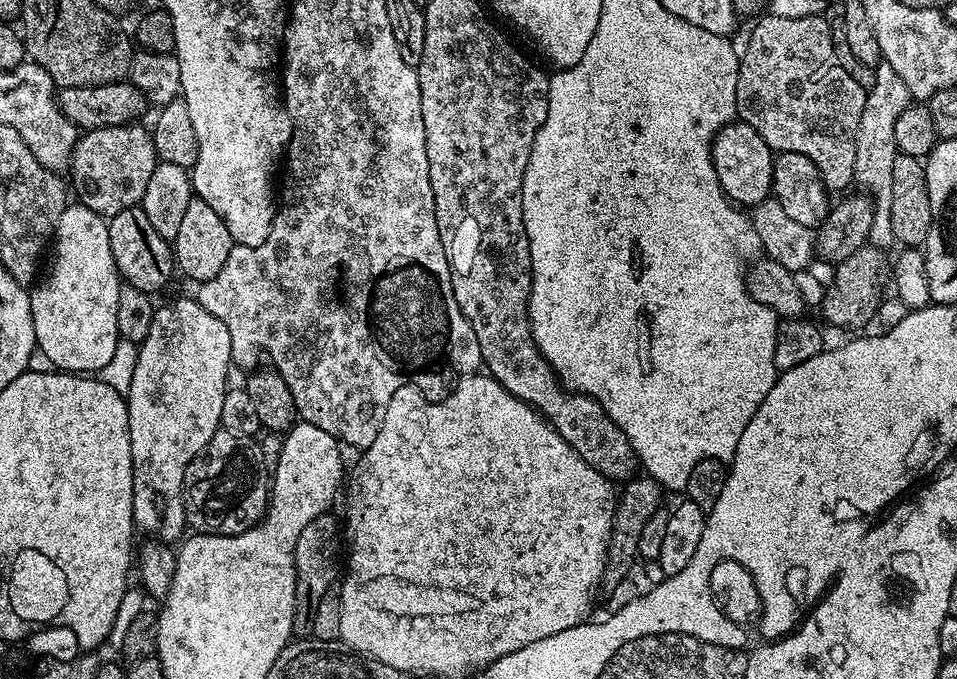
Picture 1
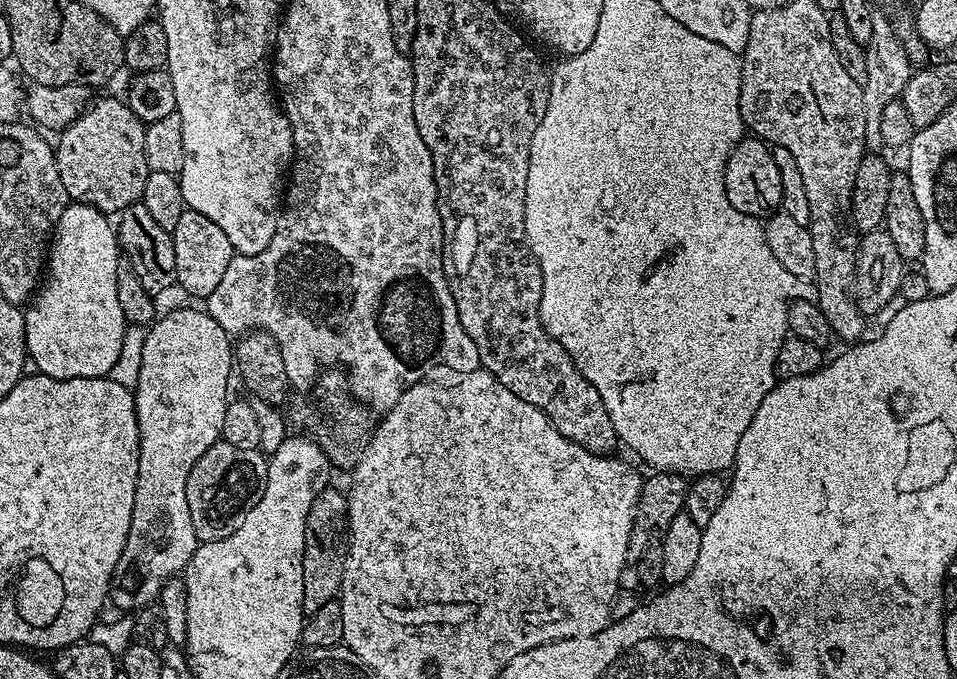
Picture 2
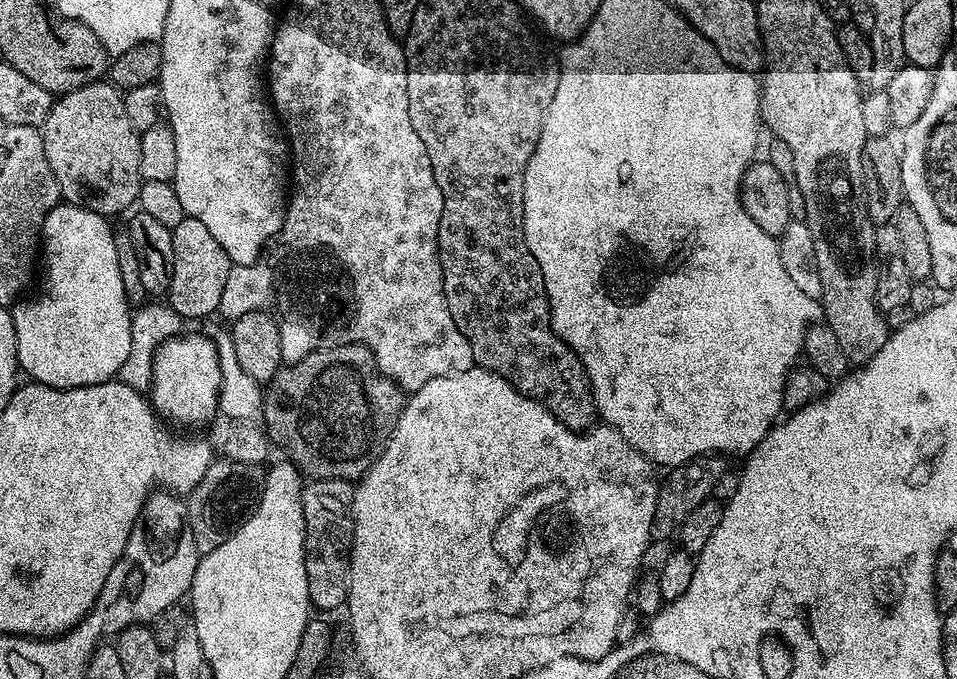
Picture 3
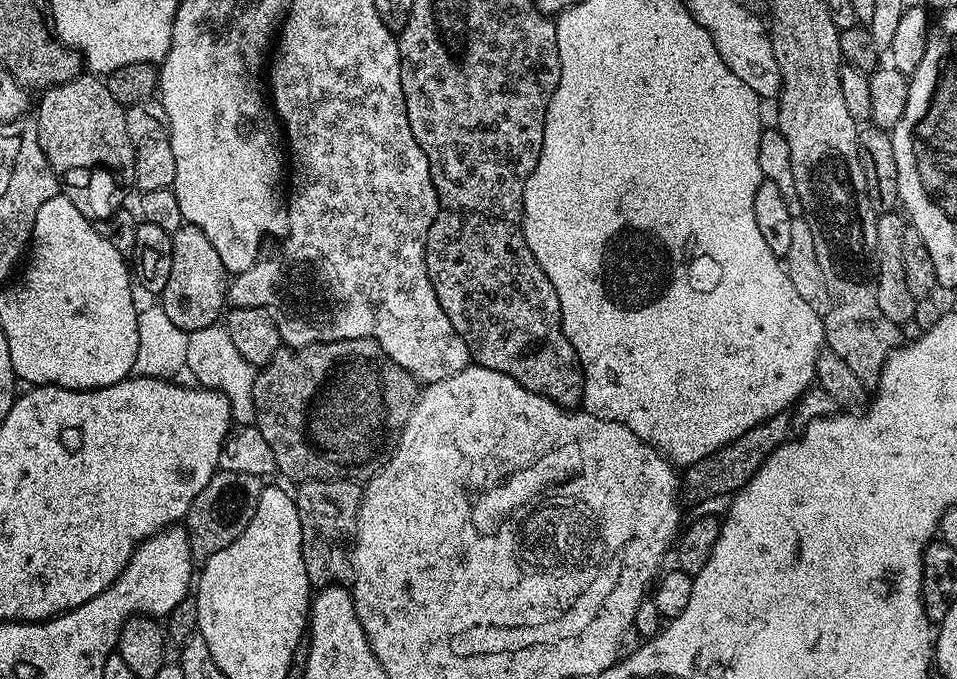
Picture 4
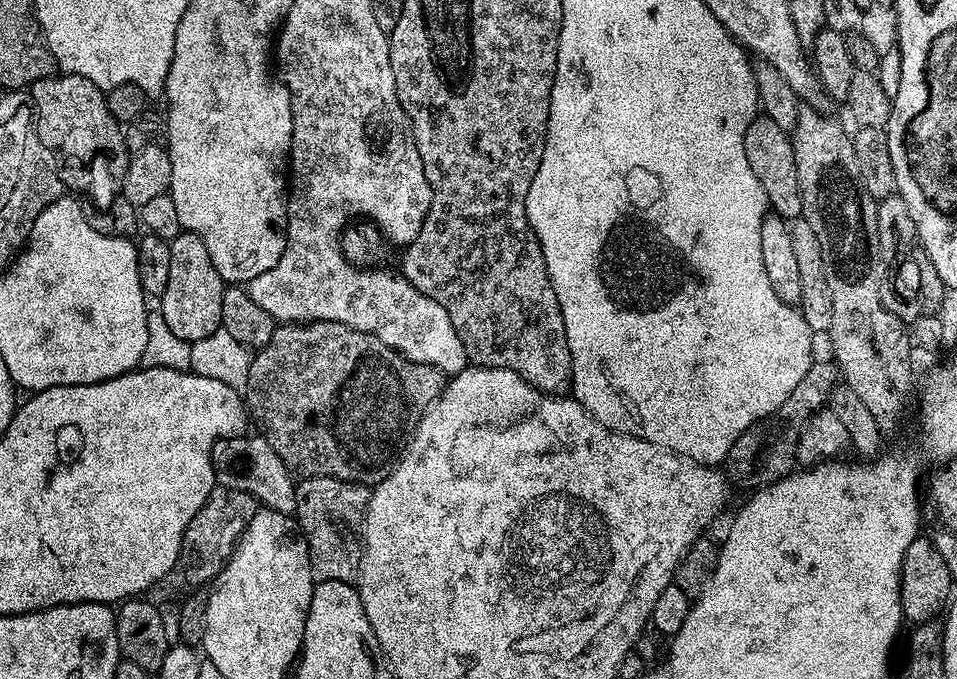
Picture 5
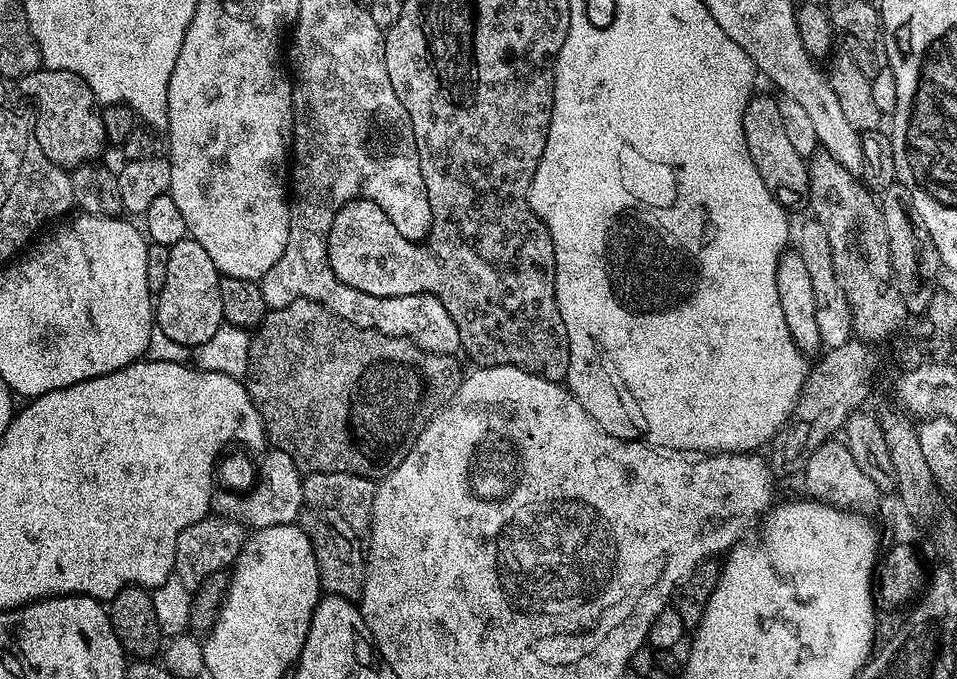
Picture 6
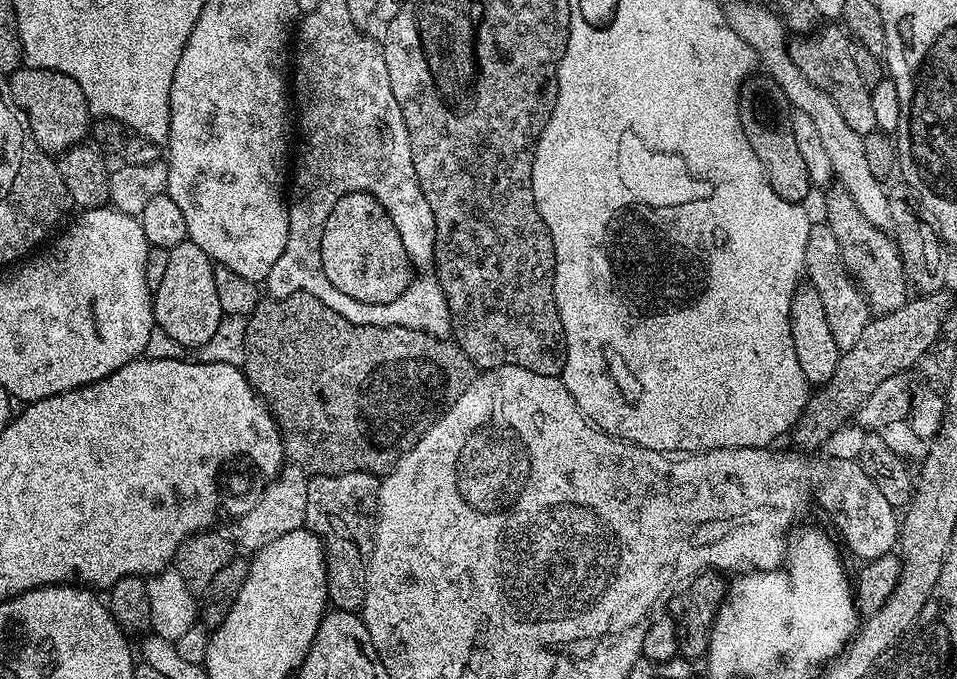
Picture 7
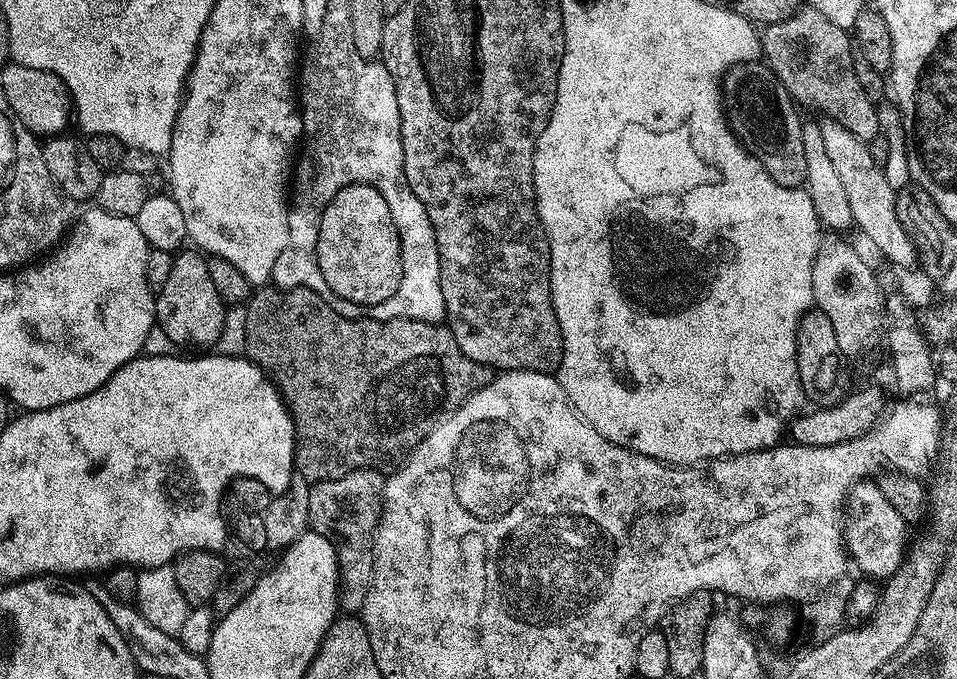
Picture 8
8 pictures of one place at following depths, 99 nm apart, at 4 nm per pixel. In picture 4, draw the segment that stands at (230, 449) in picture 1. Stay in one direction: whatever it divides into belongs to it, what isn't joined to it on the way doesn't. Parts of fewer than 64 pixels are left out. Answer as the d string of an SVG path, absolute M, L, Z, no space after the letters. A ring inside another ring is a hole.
M217 470L210 482L202 486L202 494L194 498L186 517L193 557L207 558L230 546L230 542L234 542L234 538L238 538L238 534L242 534L242 530L246 530L246 526L254 518L254 510L258 510L258 502L264 487L261 477Z

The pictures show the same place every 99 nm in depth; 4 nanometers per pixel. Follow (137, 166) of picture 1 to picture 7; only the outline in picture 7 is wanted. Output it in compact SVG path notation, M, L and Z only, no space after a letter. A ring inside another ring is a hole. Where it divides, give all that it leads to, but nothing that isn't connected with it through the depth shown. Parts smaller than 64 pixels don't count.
M21 66L7 77L6 91L26 117L36 145L49 154L63 154L81 143L90 132L90 113L86 94L74 78L49 68Z

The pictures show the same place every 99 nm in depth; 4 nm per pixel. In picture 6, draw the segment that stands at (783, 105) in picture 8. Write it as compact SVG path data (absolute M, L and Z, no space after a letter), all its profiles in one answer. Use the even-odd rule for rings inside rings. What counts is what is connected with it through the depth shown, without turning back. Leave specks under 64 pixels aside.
M753 95L744 111L742 130L746 138L746 150L750 150L750 158L754 166L758 166L758 174L762 174L762 182L766 182L766 190L770 190L785 212L795 214L805 211L810 202L809 161L796 153L793 144L788 141L782 123L780 100L772 96Z

